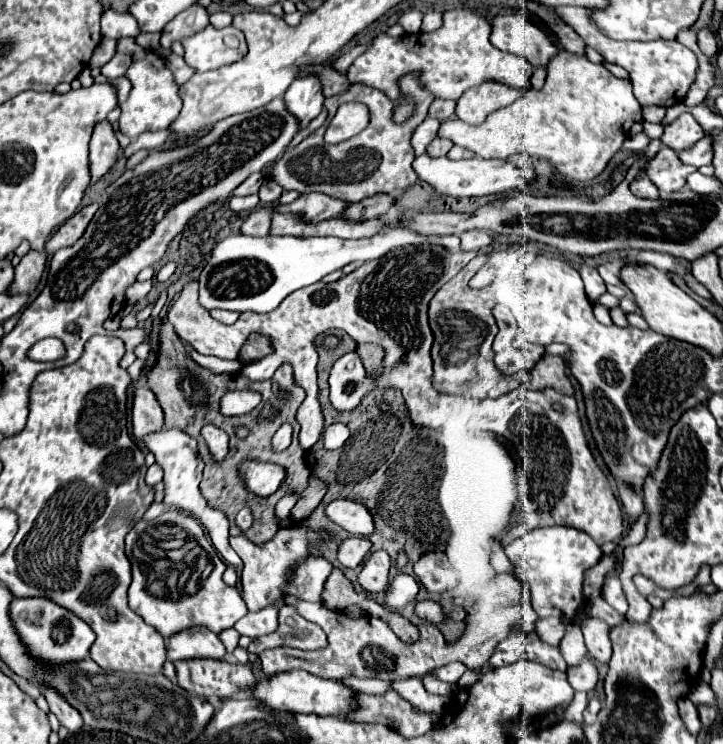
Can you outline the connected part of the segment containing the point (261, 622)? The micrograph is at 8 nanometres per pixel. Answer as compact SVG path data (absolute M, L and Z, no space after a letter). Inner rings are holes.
M267 607L259 613L247 613L243 619L239 619L235 623L235 629L241 635L249 635L249 637L259 637L259 635L267 635L277 627L277 609L275 607Z

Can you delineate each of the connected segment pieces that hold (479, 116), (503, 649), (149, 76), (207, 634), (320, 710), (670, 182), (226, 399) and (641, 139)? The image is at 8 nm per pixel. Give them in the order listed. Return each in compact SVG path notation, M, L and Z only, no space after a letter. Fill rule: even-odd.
M485 81L477 87L467 89L455 107L455 115L469 123L469 125L479 125L483 123L483 119L497 111L503 109L507 105L511 105L515 99L519 99L521 91L507 87L503 83L495 83L495 81Z
M513 627L511 633L505 637L505 641L501 641L495 647L495 653L489 659L489 667L503 667L507 663L515 663L519 659L529 659L529 661L537 661L541 665L547 665L551 669L559 669L565 671L567 663L561 655L561 647L553 647L545 641L541 641L541 637L533 631L533 633L523 633L519 627Z
M119 39L119 51L129 51L135 55L133 65L127 71L127 77L133 83L129 99L121 105L119 127L129 139L137 139L145 131L167 129L181 111L181 99L177 95L179 85L173 81L173 75L157 51L147 51L135 43L135 39Z
M187 629L179 631L179 635L171 635L167 641L167 659L179 661L179 659L193 659L193 657L209 657L209 659L223 659L225 647L213 631L207 629Z
M285 671L279 675L265 677L261 681L255 681L255 687L251 687L249 691L251 699L263 699L263 703L267 703L267 707L271 707L273 711L317 713L317 715L335 715L335 717L341 717L355 707L351 695L353 691L341 685L339 681L321 679L307 671Z
M661 147L659 153L647 163L645 173L657 185L661 193L679 191L687 185L687 177L697 171L691 165L683 165L677 153L669 147Z
M252 390L231 391L221 399L221 412L225 416L251 412L261 402L260 393Z
M637 133L637 135L633 135L633 137L627 137L625 141L623 141L623 147L625 149L631 149L631 151L641 151L641 149L645 149L647 145L649 145L649 137L645 135L645 133Z

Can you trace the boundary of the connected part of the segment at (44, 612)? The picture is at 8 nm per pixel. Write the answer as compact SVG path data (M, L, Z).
M45 597L13 599L11 601L11 621L15 623L15 631L19 631L19 639L23 639L27 653L41 663L63 665L63 663L75 663L79 659L87 659L89 649L95 641L95 633L85 621L81 621L71 611L59 607L57 603Z

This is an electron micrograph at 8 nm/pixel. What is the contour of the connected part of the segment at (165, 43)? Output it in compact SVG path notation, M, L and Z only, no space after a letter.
M193 3L187 11L179 13L175 19L171 19L171 23L167 23L167 27L163 27L161 47L171 49L173 41L181 41L183 37L189 37L189 35L201 31L207 23L209 23L209 19L207 19L205 7L201 7L199 3Z

